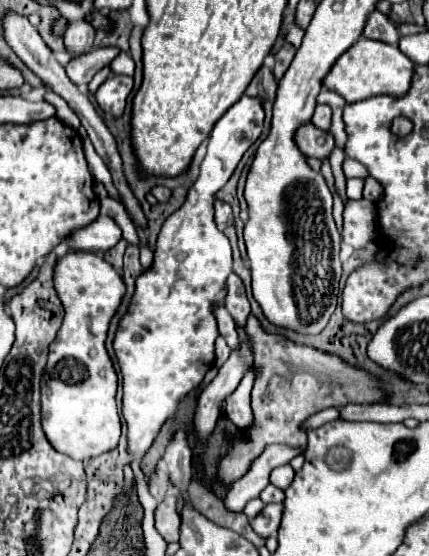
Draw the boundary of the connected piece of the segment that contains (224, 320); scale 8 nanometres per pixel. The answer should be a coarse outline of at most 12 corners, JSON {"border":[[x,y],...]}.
{"border":[[212,306],[220,336],[236,350],[240,338],[224,306]]}

